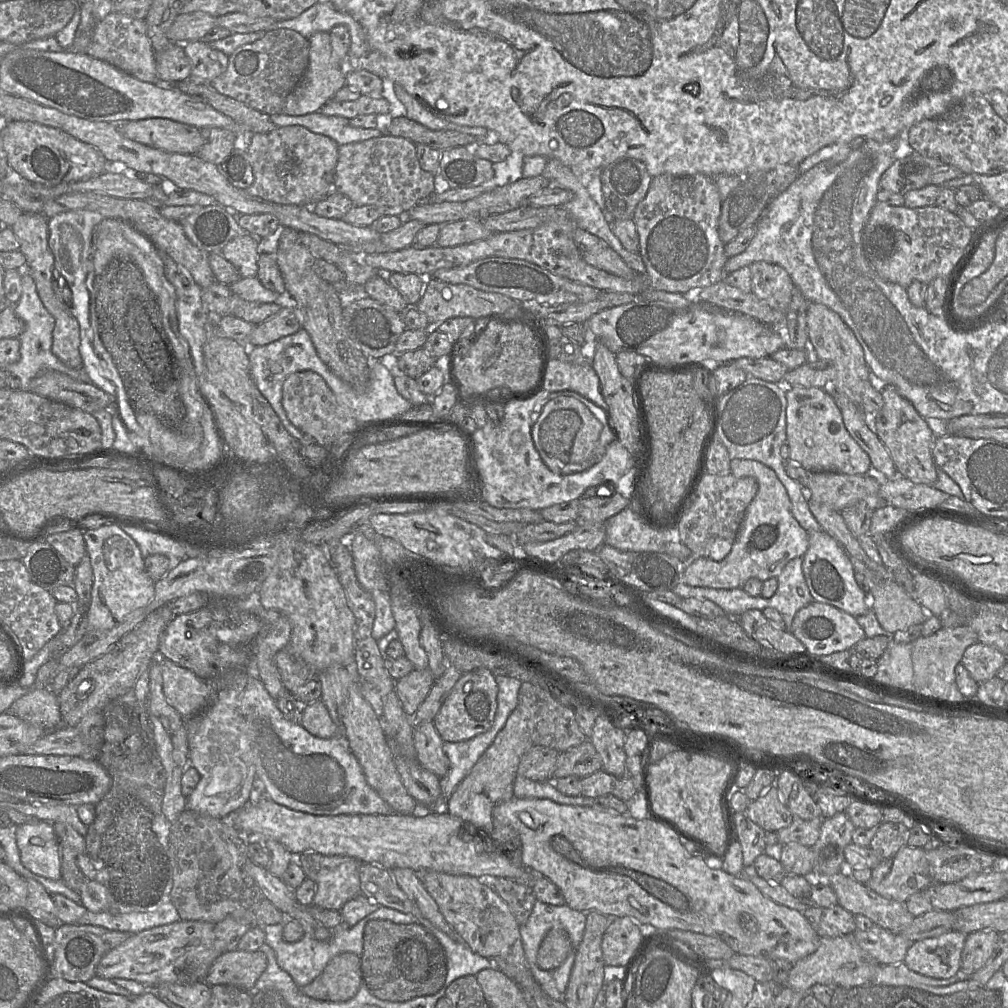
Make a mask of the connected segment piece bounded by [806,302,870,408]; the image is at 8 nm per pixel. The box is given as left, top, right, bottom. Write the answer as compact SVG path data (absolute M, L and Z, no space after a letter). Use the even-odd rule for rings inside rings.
M809 302L806 319L809 342L816 350L816 355L819 359L831 361L836 368L834 389L845 394L861 408L862 394L865 382L869 380L870 369L854 332L836 312L821 303Z

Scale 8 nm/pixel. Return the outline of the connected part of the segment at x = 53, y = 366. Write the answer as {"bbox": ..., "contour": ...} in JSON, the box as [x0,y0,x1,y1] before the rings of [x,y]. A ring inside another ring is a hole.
{"bbox":[3,269,90,391],"contour":[[[26,269],[22,270],[22,295],[16,304],[11,305],[11,308],[16,316],[25,323],[25,330],[19,337],[19,361],[6,366],[3,370],[5,370],[7,374],[12,374],[20,379],[21,391],[30,391],[29,385],[31,380],[48,371],[57,371],[81,382],[90,383],[89,376],[84,367],[78,369],[67,367],[58,357],[53,354],[52,342],[55,319],[43,305],[38,295],[35,281]]]}

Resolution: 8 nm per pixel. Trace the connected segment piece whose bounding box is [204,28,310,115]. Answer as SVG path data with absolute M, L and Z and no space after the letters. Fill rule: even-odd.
M280 28L238 47L228 56L224 73L207 83L215 91L268 115L283 114L287 96L294 90L309 63L309 41L299 32Z

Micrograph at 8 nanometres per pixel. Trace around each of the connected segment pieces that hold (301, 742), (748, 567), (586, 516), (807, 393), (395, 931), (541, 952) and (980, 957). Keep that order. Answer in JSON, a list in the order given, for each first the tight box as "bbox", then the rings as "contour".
[{"bbox":[238,678,394,816],"contour":[[[259,678],[251,679],[243,689],[238,708],[240,715],[244,717],[245,734],[254,754],[255,776],[263,782],[266,795],[274,802],[295,811],[318,816],[394,813],[390,805],[368,784],[362,767],[347,746],[345,738],[342,735],[330,739],[317,738],[299,723],[286,719]]]},{"bbox":[682,459,809,589],"contour":[[[732,459],[730,468],[731,473],[736,477],[754,477],[758,482],[758,492],[746,510],[742,526],[730,553],[723,560],[714,561],[710,558],[692,555],[691,559],[682,561],[686,563],[684,583],[690,586],[732,589],[742,587],[749,578],[758,578],[762,582],[773,577],[777,578],[790,560],[803,557],[809,548],[808,532],[794,518],[787,490],[775,471],[751,459]]]},{"bbox":[577,492,630,523],"contour":[[[617,492],[610,497],[581,498],[577,521],[605,523],[629,505],[630,501]]]},{"bbox":[784,386,871,474],"contour":[[[784,386],[787,398],[786,435],[789,460],[811,472],[865,474],[871,467],[868,454],[847,431],[832,395],[819,387]]]},{"bbox":[361,920,448,1002],"contour":[[[375,920],[365,928],[361,969],[371,994],[385,1001],[405,1002],[436,994],[446,981],[448,963],[441,943],[421,924]]]},{"bbox":[537,928,572,970],"contour":[[[552,928],[544,936],[537,953],[537,963],[544,970],[554,970],[567,959],[572,950],[570,935]]]},{"bbox":[961,930,998,973],"contour":[[[979,930],[966,935],[961,953],[961,970],[973,973],[981,969],[993,953],[998,935],[994,930]]]}]

